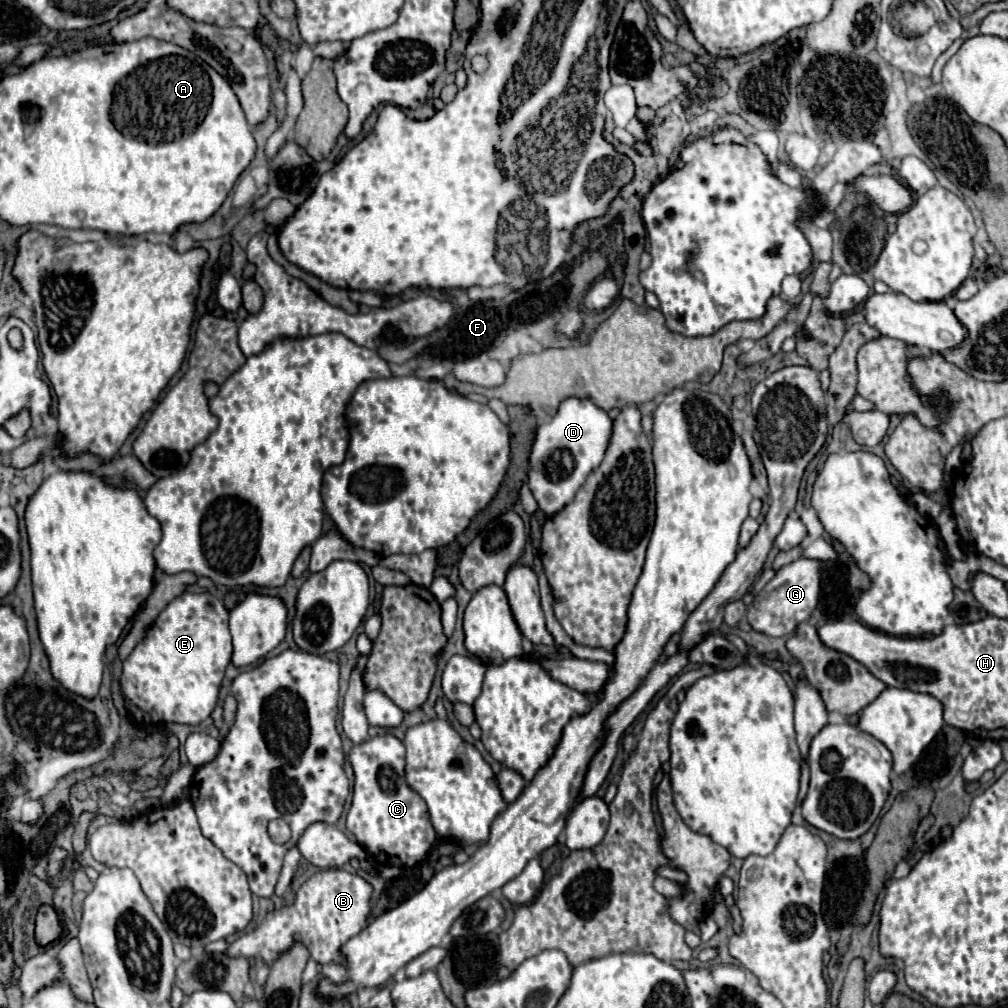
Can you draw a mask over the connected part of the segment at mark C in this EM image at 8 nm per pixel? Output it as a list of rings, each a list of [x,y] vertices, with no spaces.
[[[392,734],[374,736],[352,748],[350,764],[356,780],[346,828],[356,836],[356,842],[366,846],[380,864],[412,868],[422,862],[436,842],[436,832],[426,802],[406,782],[404,744]]]

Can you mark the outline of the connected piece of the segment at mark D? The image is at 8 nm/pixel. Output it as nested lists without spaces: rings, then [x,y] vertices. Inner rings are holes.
[[[574,396],[564,398],[552,420],[538,426],[528,460],[528,486],[542,512],[554,514],[564,508],[564,504],[572,502],[576,490],[588,478],[588,472],[598,468],[600,460],[604,460],[610,434],[610,416],[588,398]]]

